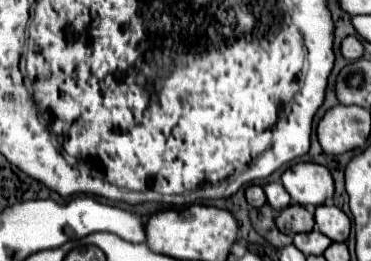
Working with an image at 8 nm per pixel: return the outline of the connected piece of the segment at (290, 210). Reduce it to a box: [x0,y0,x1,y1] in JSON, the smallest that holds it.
[275,203,315,235]

